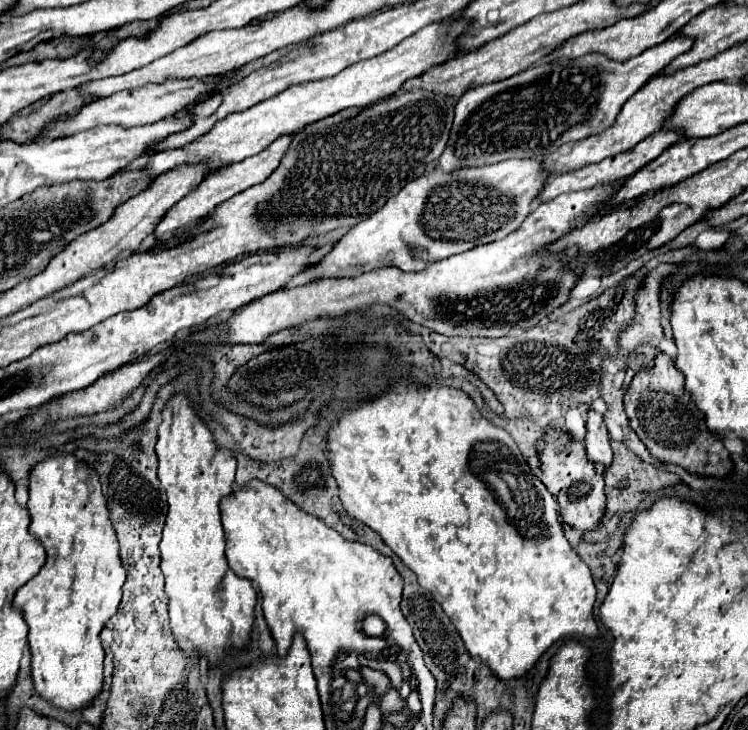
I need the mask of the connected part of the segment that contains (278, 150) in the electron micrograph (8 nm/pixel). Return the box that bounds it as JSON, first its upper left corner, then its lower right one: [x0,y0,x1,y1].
[154,133,296,239]

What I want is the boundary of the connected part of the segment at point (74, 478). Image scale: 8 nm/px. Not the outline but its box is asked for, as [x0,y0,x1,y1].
[14,455,126,709]

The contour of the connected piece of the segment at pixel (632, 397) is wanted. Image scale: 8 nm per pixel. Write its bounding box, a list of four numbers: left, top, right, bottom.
[624,353,732,477]

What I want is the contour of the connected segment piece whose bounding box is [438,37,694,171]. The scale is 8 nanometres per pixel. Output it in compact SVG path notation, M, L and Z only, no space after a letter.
M672 37L626 61L588 53L582 59L550 59L556 63L534 65L510 79L468 89L454 107L450 141L438 167L478 167L504 159L544 157L568 141L598 135L614 125L622 105L668 63L692 47L692 37Z

